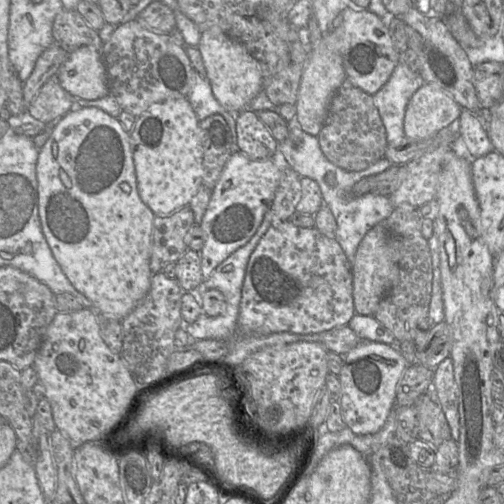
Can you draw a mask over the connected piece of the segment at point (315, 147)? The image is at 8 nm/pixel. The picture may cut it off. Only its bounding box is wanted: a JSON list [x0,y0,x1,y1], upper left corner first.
[278,120,394,265]

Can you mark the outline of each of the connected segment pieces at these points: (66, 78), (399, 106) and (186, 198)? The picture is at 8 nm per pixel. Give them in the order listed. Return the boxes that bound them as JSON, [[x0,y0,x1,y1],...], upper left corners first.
[[56,46,109,100],[374,61,425,147],[129,97,203,216]]

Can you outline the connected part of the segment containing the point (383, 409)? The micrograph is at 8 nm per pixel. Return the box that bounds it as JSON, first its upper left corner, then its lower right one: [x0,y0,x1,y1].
[338,341,409,434]

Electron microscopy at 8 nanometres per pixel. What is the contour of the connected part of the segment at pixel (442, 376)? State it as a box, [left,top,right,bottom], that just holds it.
[431,357,459,439]

